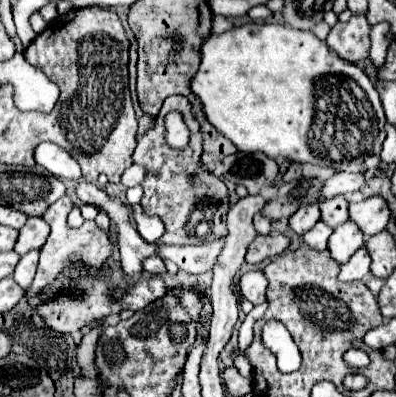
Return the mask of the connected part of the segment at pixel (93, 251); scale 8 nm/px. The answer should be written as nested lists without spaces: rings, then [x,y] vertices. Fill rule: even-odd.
[[[68,197],[58,199],[56,203],[52,203],[48,207],[48,211],[44,213],[46,223],[52,227],[48,241],[44,243],[44,247],[40,249],[40,263],[38,263],[38,271],[34,277],[34,283],[26,289],[26,295],[36,295],[40,289],[44,289],[48,283],[52,283],[56,279],[58,273],[66,271],[70,267],[70,255],[78,255],[79,259],[84,261],[86,267],[94,267],[100,269],[104,265],[104,261],[108,259],[112,253],[112,239],[110,239],[110,231],[98,229],[95,221],[85,221],[80,229],[68,229],[66,227],[66,217],[72,211],[72,201]]]

